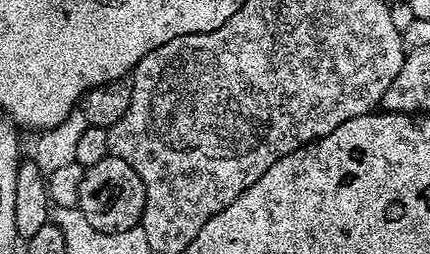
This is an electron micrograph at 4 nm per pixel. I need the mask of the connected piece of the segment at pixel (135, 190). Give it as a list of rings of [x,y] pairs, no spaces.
[[[110,154],[84,169],[81,191],[78,193],[79,210],[91,227],[106,234],[136,229],[141,223],[145,206],[145,188],[137,172],[120,157]]]

